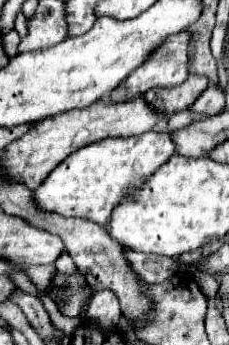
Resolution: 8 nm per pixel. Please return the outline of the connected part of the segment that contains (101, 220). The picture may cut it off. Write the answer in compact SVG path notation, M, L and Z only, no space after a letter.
M146 132L130 138L106 138L102 142L94 142L58 164L32 192L34 202L42 212L78 216L106 226L114 204L118 204L130 188L140 186L172 154L174 142L170 140L170 134L164 132Z

